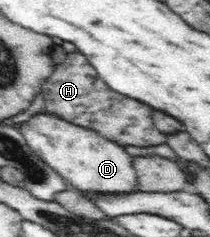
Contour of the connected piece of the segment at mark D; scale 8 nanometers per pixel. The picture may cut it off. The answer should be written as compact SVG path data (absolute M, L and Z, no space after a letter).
M41 110L20 124L19 132L35 154L54 168L74 190L90 196L123 196L137 191L132 155L121 145L102 137L86 126L74 125Z

